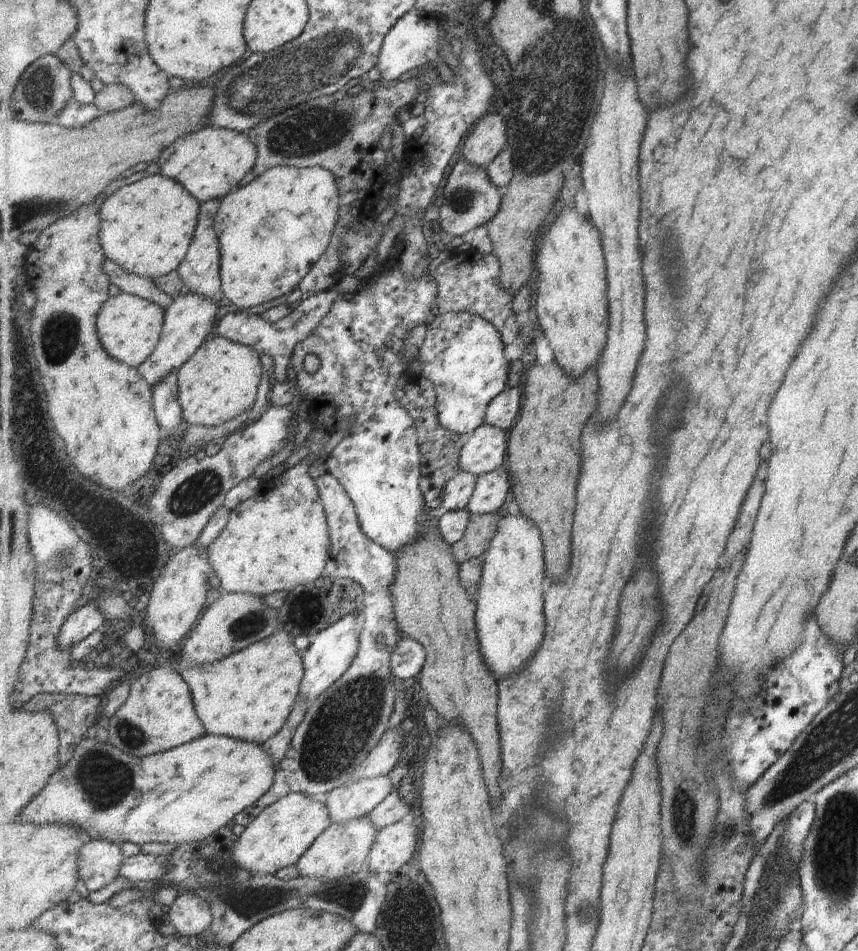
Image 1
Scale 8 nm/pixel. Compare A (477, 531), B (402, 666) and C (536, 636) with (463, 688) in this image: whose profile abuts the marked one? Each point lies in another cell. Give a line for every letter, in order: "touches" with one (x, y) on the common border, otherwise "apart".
A: touches (454, 556)
B: touches (424, 649)
C: touches (481, 647)

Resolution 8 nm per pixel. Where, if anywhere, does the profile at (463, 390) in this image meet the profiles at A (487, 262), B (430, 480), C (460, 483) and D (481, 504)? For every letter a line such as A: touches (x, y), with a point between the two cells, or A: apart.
A: touches (482, 317)
B: touches (448, 428)
C: apart
D: apart

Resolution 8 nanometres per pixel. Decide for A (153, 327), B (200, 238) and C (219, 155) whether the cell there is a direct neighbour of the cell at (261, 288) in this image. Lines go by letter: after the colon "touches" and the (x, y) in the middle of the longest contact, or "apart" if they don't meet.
A: apart
B: touches (221, 250)
C: touches (230, 192)

